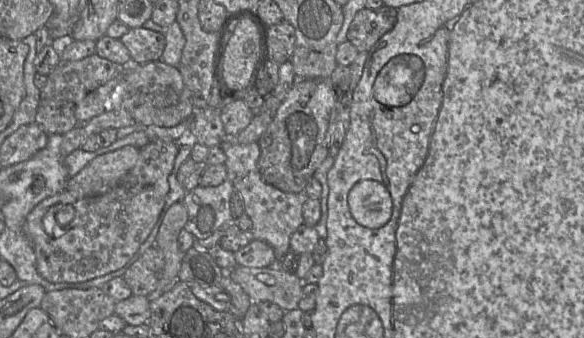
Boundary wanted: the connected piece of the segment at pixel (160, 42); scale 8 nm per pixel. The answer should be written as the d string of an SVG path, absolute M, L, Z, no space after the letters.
M144 27L130 28L120 40L128 49L132 64L161 60L166 45L163 33Z

